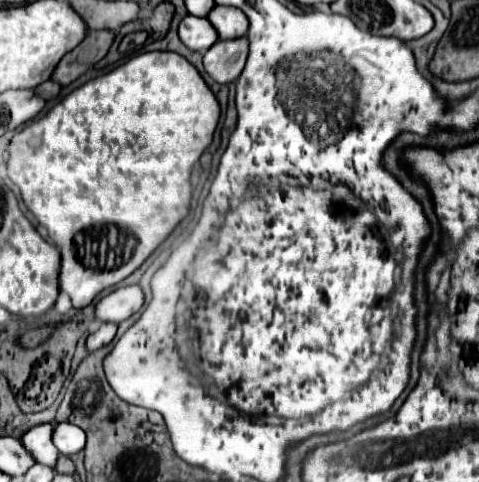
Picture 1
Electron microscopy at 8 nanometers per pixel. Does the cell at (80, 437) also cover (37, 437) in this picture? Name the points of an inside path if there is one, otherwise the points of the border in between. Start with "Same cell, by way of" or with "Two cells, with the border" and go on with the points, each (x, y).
Two cells, with the border (54, 424), (54, 433), (52, 436), (52, 440), (54, 441), (55, 447), (59, 450), (60, 454)

